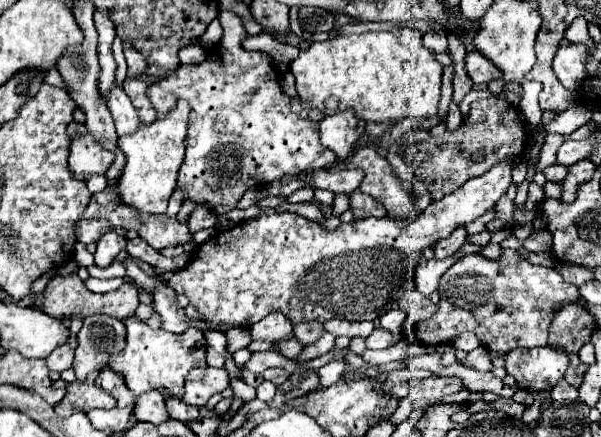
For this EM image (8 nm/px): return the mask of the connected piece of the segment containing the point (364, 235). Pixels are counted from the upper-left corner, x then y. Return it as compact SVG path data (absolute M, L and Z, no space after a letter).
M505 159L503 163L495 163L495 167L491 167L489 171L485 171L485 173L479 175L479 177L469 179L469 181L463 183L455 193L445 195L445 197L439 199L439 201L431 201L431 205L425 209L425 213L421 213L419 219L415 219L415 221L393 221L393 219L387 219L387 217L383 217L383 219L369 217L369 219L363 219L363 221L357 221L357 223L353 223L353 221L351 221L351 223L343 223L337 231L325 231L319 223L309 221L309 219L305 219L305 217L301 217L301 215L297 215L297 213L273 213L273 211L269 209L265 215L261 215L261 217L257 217L257 219L251 219L251 221L245 221L245 223L235 225L233 229L215 233L207 243L203 243L201 247L197 247L197 251L191 255L191 263L189 263L185 269L175 271L175 273L171 275L171 279L167 281L167 285L173 287L177 293L183 293L183 295L189 299L189 303L203 315L203 319L205 319L207 323L211 323L213 327L219 327L219 325L223 325L223 323L237 325L237 327L249 327L253 325L253 323L261 321L261 319L267 315L267 311L271 311L271 309L279 309L279 311L281 311L289 321L293 321L293 323L309 321L309 319L317 319L319 323L323 323L323 321L327 321L327 319L337 319L337 317L339 317L339 319L347 319L347 321L375 321L375 319L381 317L383 313L387 313L387 311L391 311L391 309L397 309L399 299L401 299L407 291L415 289L415 267L417 267L419 259L421 259L421 251L437 241L437 235L435 235L435 233L439 233L439 239L443 239L443 237L447 237L457 225L465 225L467 221L473 221L473 219L477 219L477 217L481 217L485 211L489 211L489 209L495 207L495 203L499 201L499 197L501 197L501 195L507 191L507 187L511 185L511 167L513 167L513 163L515 163L515 159Z

